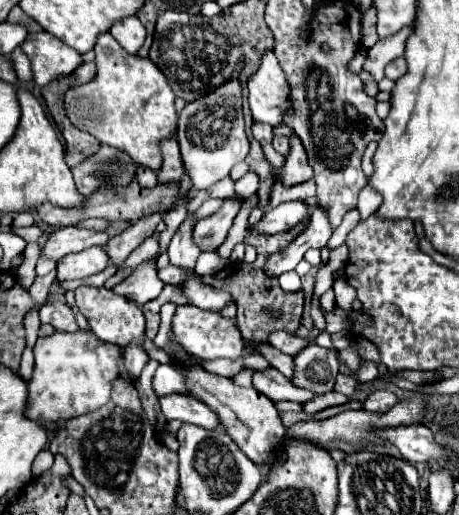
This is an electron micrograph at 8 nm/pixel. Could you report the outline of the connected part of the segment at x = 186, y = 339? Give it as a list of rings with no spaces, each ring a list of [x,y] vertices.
[[[183,304],[177,306],[177,312],[173,316],[173,338],[175,342],[181,344],[181,348],[195,356],[195,358],[203,358],[203,360],[215,360],[215,358],[239,358],[243,356],[243,338],[241,338],[241,330],[237,328],[235,320],[231,318],[223,318],[221,312],[213,312],[213,310],[201,310],[193,304]]]

